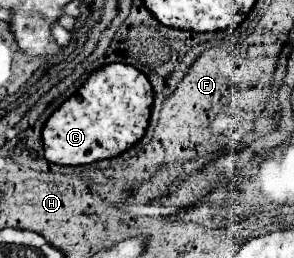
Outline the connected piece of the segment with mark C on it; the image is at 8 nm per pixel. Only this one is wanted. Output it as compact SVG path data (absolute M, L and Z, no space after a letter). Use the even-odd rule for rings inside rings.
M108 64L92 72L80 92L48 118L42 130L46 160L60 166L82 166L124 154L144 136L152 102L152 84L134 66Z

